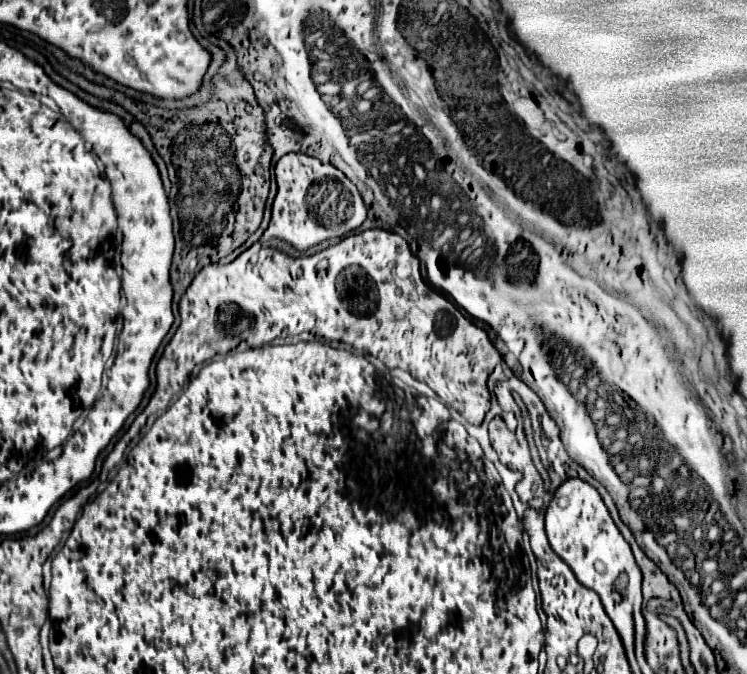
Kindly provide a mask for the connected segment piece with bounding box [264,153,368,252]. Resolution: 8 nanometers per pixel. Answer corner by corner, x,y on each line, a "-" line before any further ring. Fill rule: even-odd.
286,153
276,163
276,183
278,183
278,193
272,203
272,219
270,219
268,229
264,231
264,239
280,237
300,252
304,252
308,248
326,241
328,237
344,237
344,233
358,229
366,221
368,211
366,211
366,205
362,203
362,197
360,197
356,185
340,169
336,169
330,163
324,165
316,157
310,157
304,153
-
318,181
338,181
338,189
342,189
342,193
346,193
346,205
350,205
350,209
346,209
346,213
350,213
350,217
322,217
322,213
314,213
314,209
310,209
310,189
314,189
314,185
318,185

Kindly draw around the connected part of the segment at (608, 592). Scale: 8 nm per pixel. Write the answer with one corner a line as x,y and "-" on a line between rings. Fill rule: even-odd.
570,477
564,481
550,505
544,511
546,535
550,547
556,555
570,565
578,581
592,591
596,591
602,599
606,613
610,615
614,627
618,629
624,647
628,653
634,651
634,619
630,617
630,589
628,589
628,571
634,567
630,545
624,541
622,533
614,525
600,493
586,481
578,477

